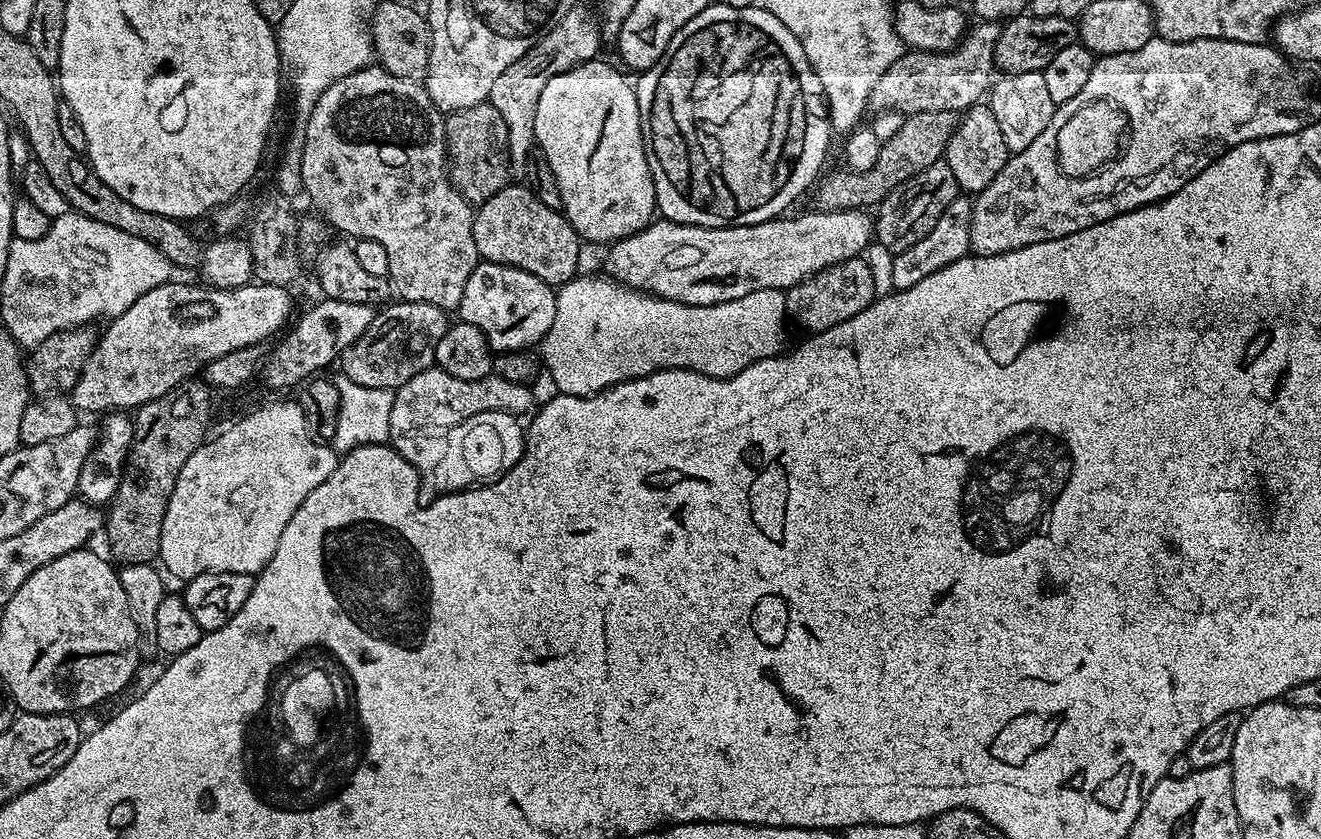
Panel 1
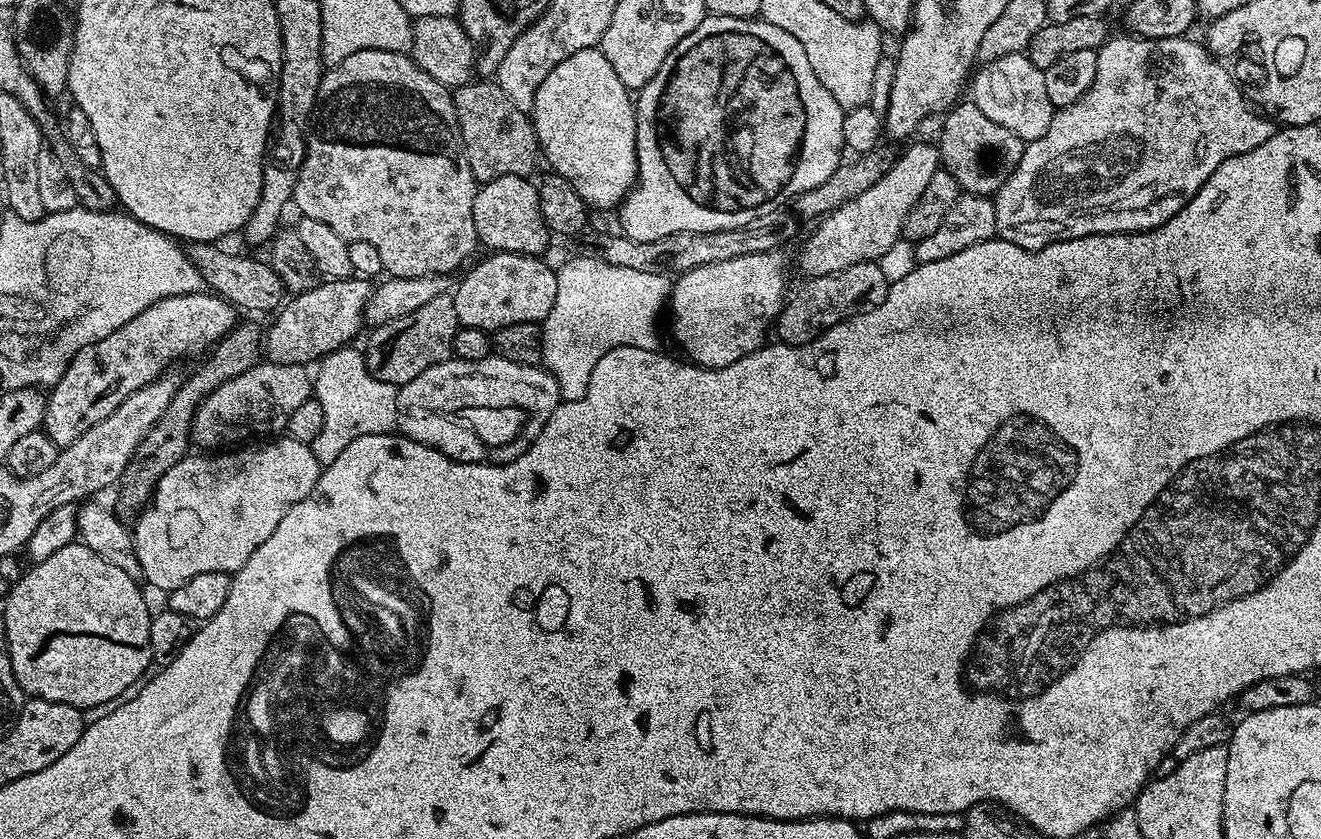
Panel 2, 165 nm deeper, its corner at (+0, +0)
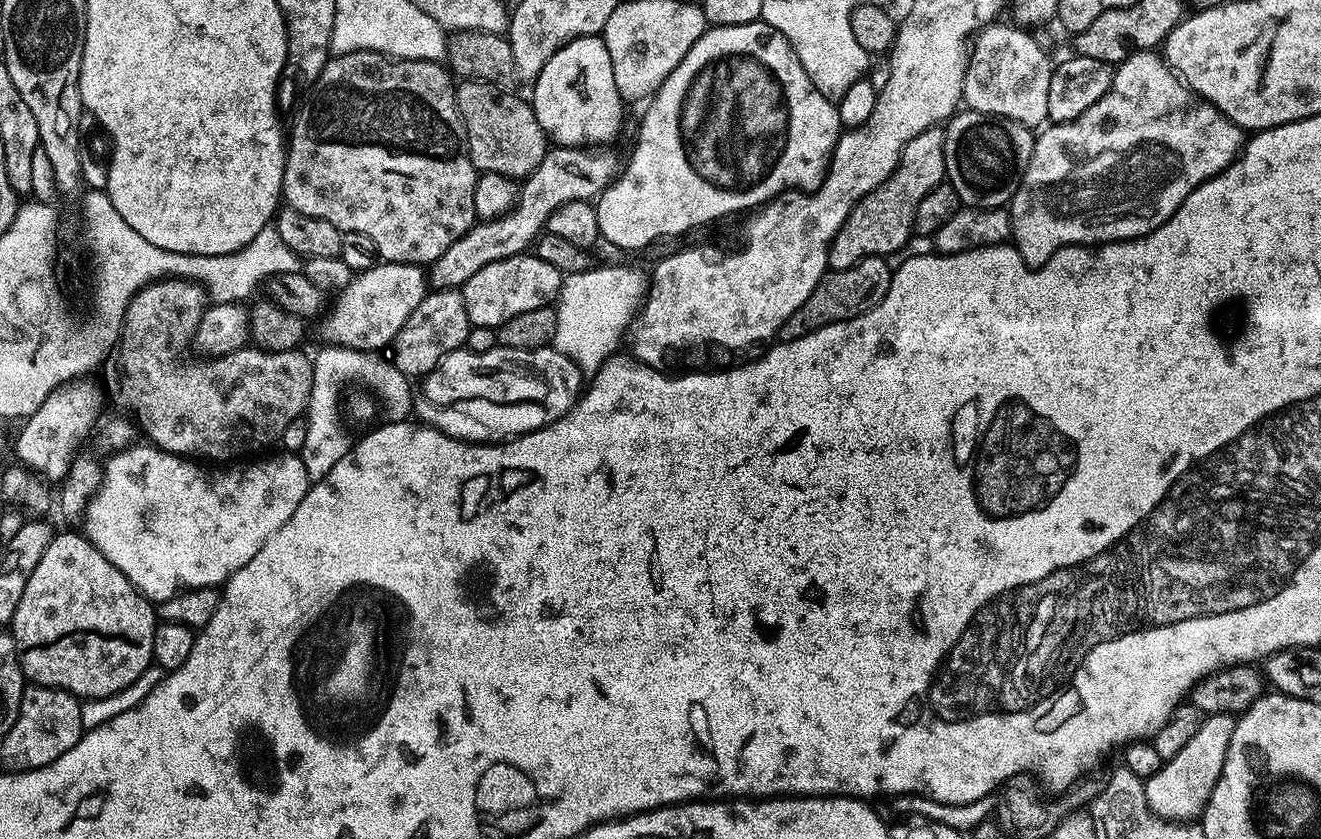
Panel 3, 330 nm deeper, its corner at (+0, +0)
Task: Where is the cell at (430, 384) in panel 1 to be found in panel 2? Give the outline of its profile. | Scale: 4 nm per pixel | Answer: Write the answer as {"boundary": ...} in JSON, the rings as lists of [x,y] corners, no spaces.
{"boundary":[[[490,355],[481,360],[458,360],[449,358],[441,364],[430,366],[426,370],[422,370],[422,374],[418,374],[418,378],[414,378],[410,382],[399,385],[396,397],[398,398],[398,428],[405,436],[409,436],[412,440],[417,440],[423,444],[429,444],[432,448],[436,448],[436,442],[440,440],[440,444],[444,446],[441,450],[442,454],[446,454],[452,460],[462,460],[465,462],[482,462],[482,448],[485,454],[490,454],[490,446],[488,442],[480,440],[480,438],[472,438],[468,436],[466,440],[458,438],[458,440],[448,440],[444,430],[434,430],[432,436],[432,428],[468,428],[468,418],[466,412],[468,410],[476,410],[470,408],[466,404],[474,404],[474,406],[486,406],[486,410],[504,410],[504,408],[534,408],[536,410],[550,410],[550,414],[554,414],[554,410],[562,402],[560,391],[558,390],[558,382],[552,373],[543,366],[535,364],[519,364],[518,362],[510,362],[506,358],[498,355]]]}

